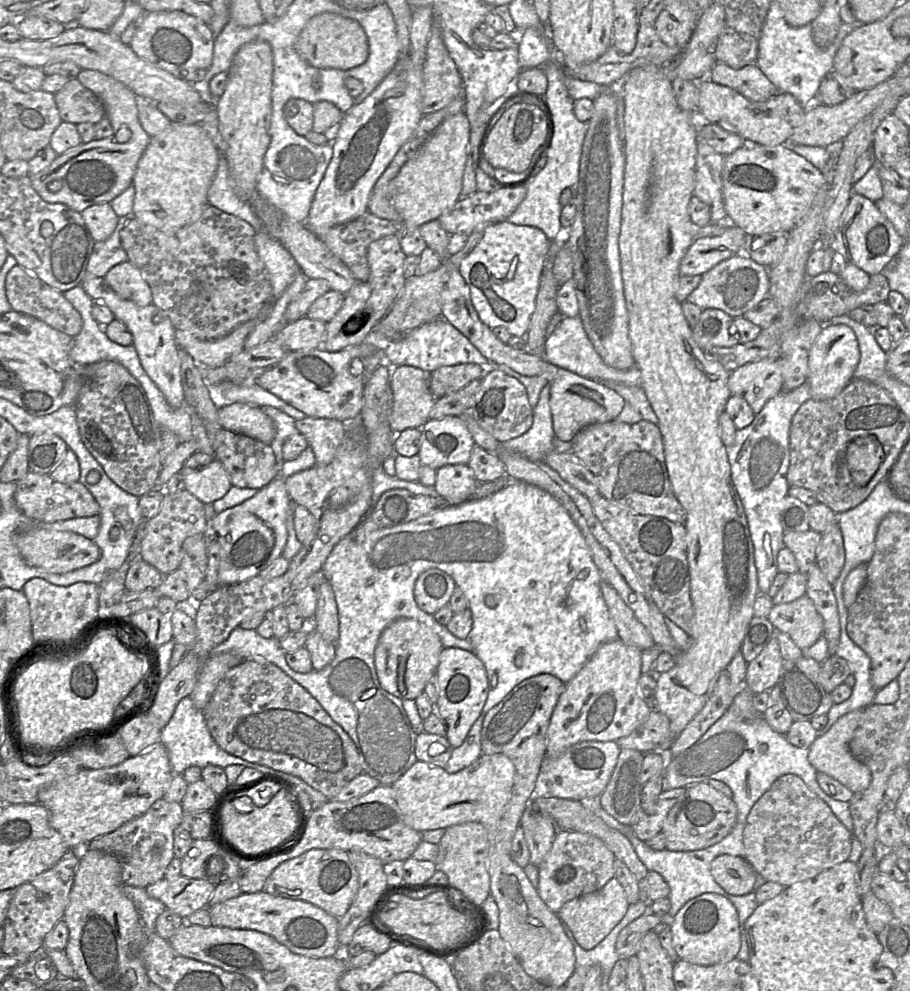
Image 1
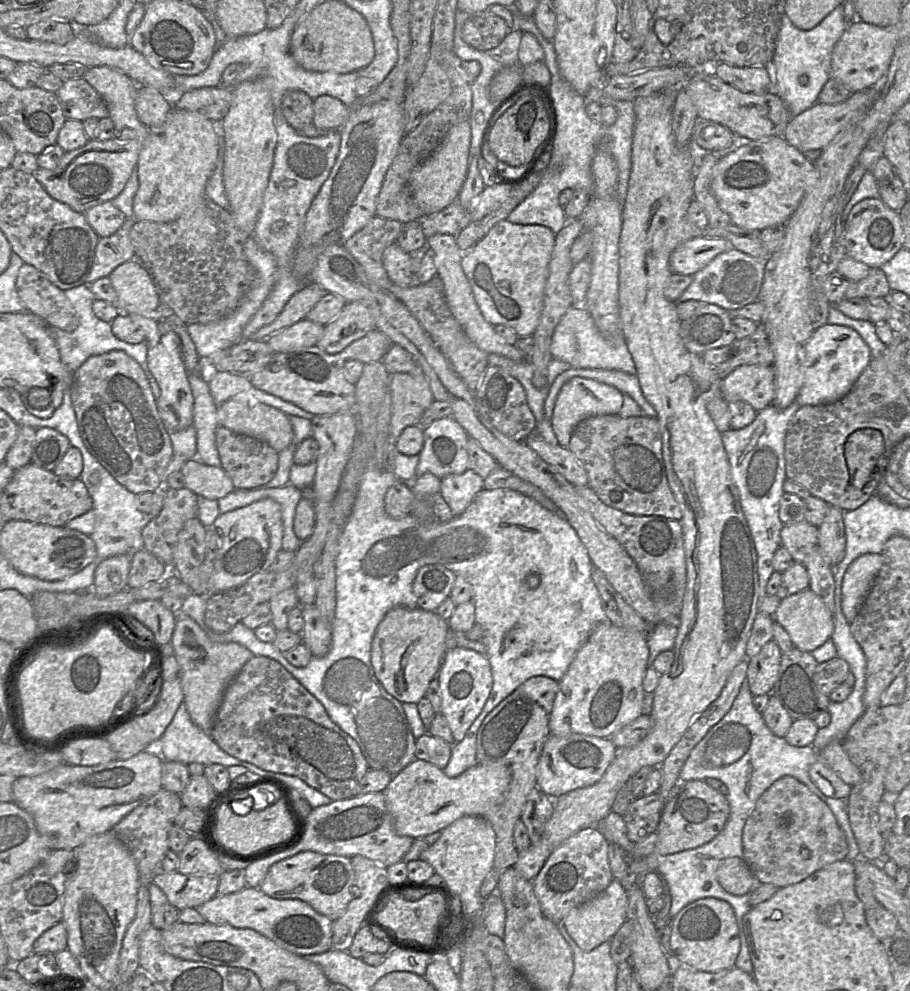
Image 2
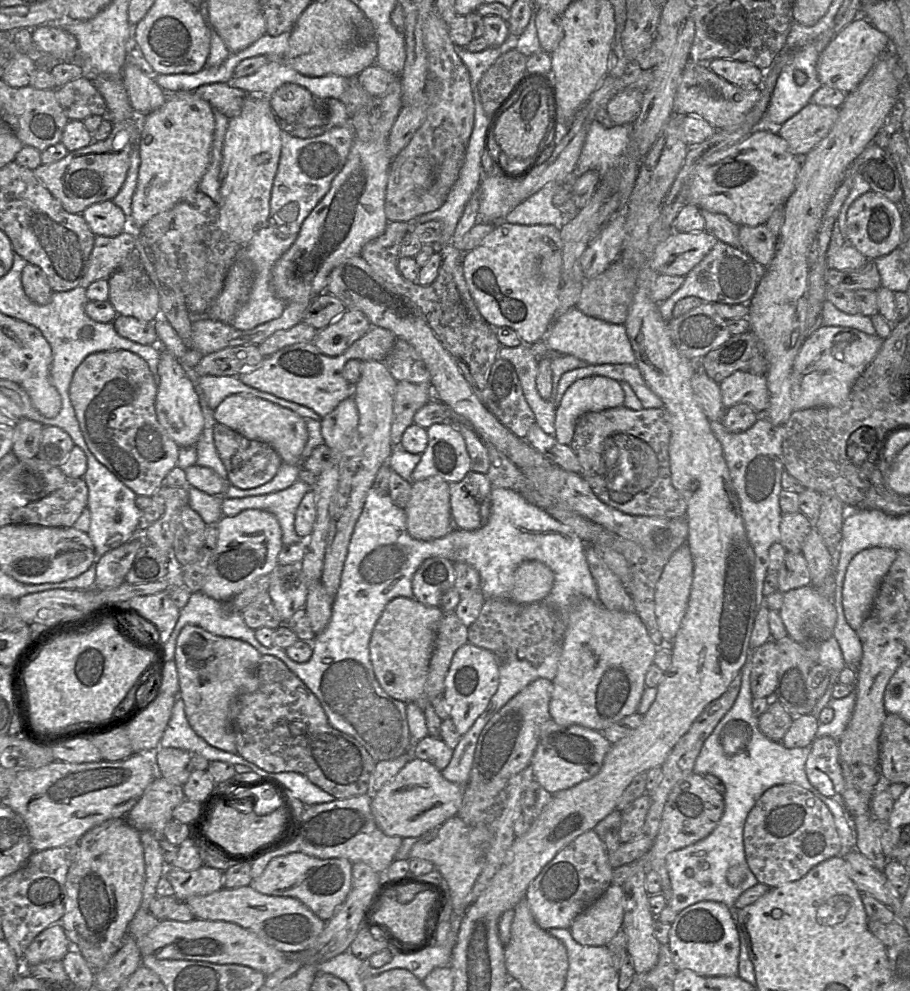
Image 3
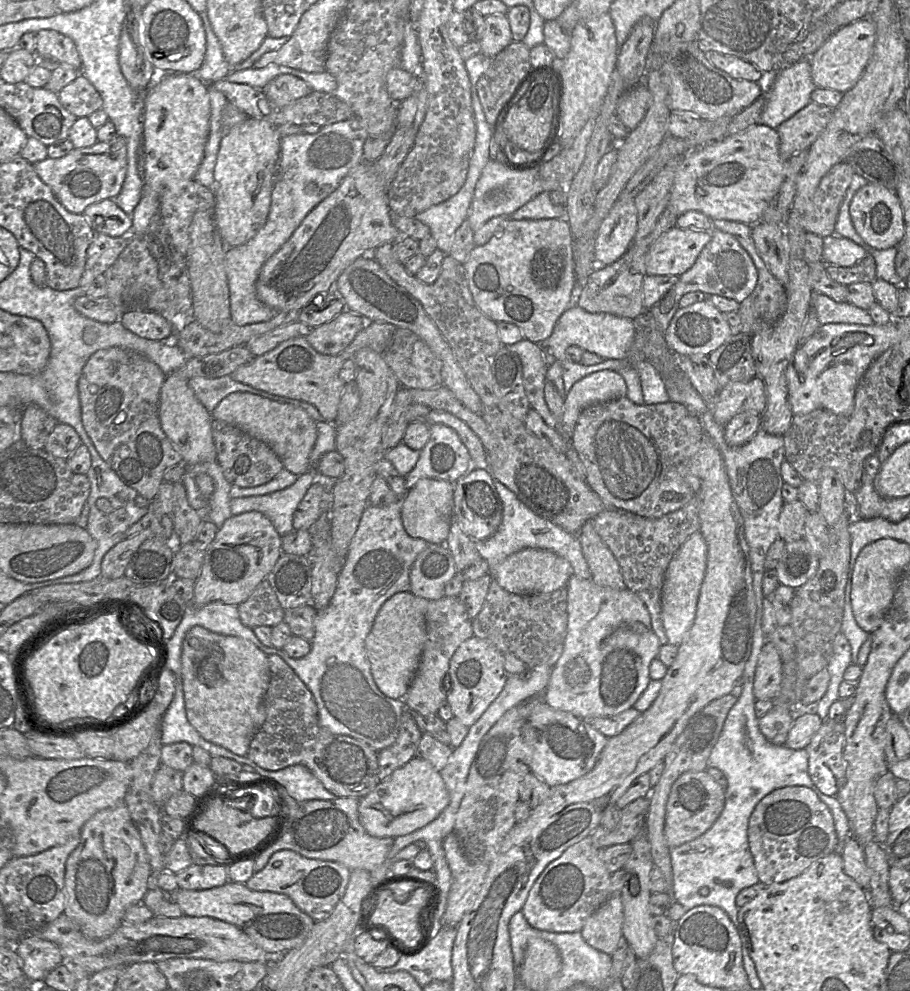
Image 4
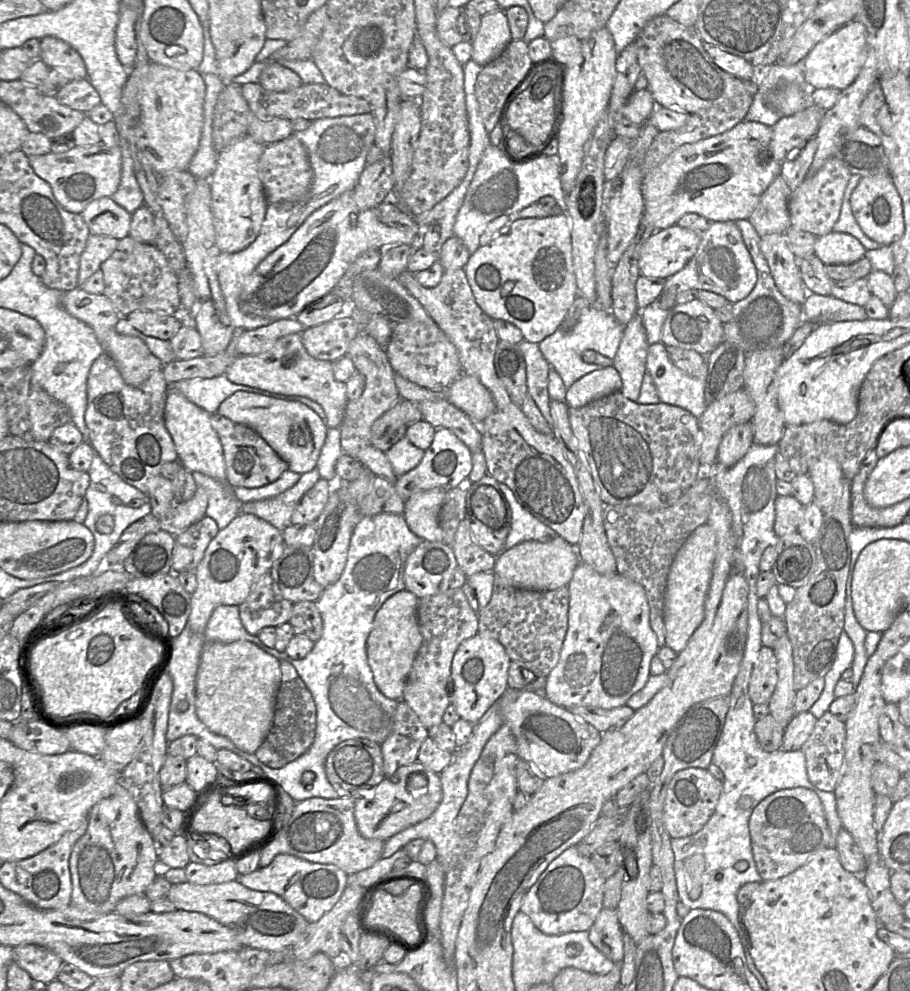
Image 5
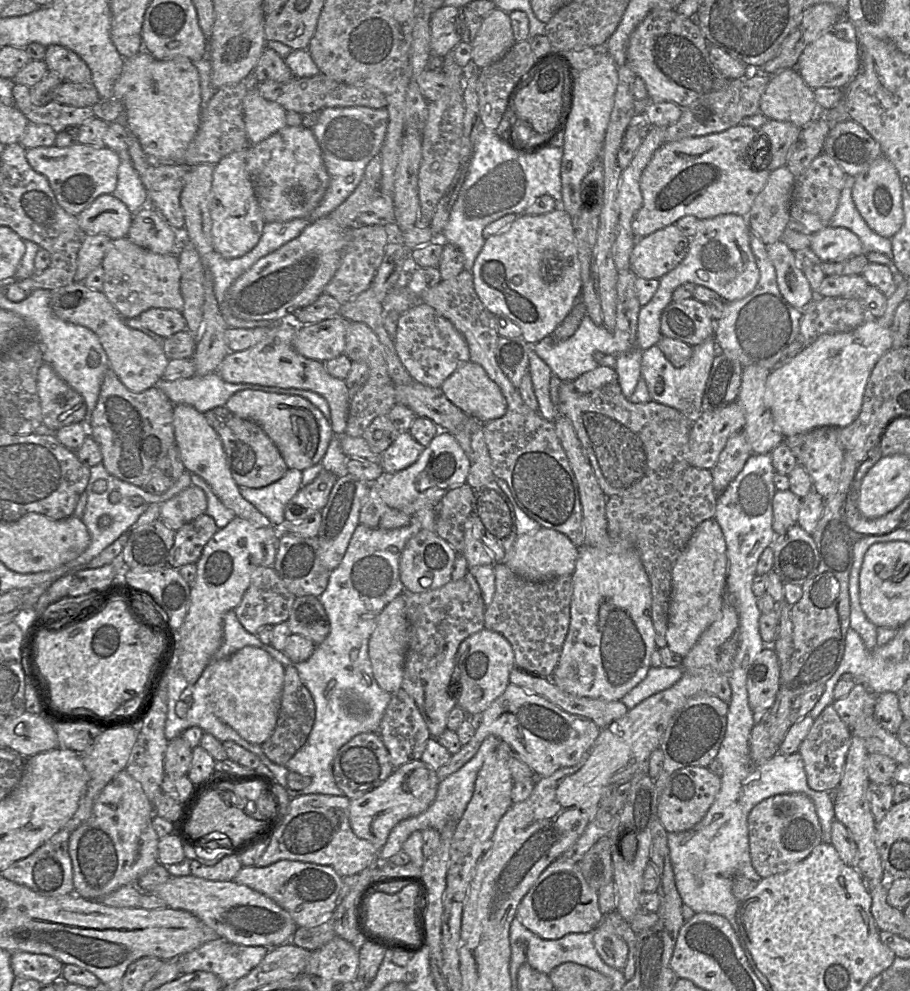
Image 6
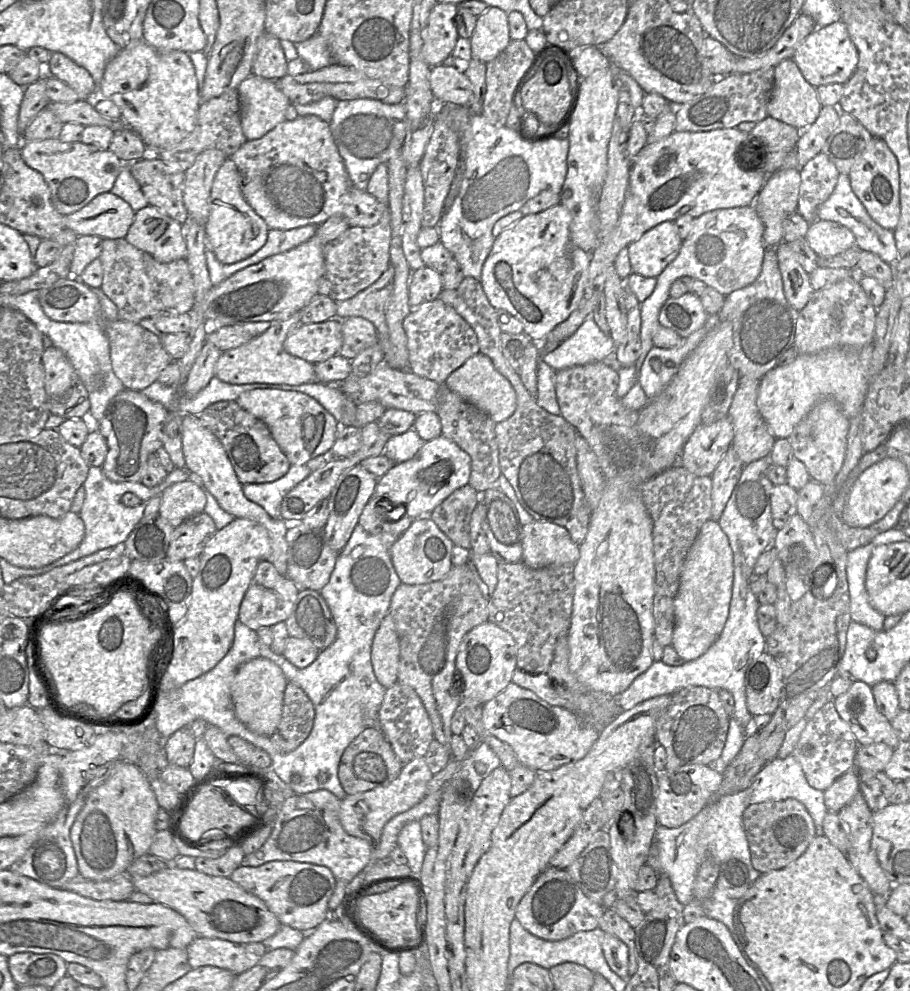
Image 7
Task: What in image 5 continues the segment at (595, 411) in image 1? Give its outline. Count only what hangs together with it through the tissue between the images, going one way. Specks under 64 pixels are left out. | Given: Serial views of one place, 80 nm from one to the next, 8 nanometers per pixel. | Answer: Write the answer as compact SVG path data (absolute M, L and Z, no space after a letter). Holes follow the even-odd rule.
M614 366L590 372L575 381L567 390L564 403L579 408L594 400L621 391L622 381Z

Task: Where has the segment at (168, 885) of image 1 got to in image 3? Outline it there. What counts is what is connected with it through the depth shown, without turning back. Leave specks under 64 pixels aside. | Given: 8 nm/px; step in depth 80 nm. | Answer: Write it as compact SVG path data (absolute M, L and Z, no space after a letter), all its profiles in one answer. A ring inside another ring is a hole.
M205 865L192 871L167 867L164 875L172 885L173 896L178 901L209 895L223 888L224 871Z

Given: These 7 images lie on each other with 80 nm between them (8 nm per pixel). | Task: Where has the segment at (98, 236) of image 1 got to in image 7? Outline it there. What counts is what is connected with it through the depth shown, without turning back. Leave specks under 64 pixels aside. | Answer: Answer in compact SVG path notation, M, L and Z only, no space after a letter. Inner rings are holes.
M109 191L97 195L83 208L64 218L65 225L78 236L117 239L125 238L134 214L126 201Z

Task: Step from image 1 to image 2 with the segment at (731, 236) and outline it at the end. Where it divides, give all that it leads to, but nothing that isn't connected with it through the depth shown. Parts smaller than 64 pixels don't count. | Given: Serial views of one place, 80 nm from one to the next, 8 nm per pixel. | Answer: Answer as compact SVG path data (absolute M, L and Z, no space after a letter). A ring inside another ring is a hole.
M695 237L683 242L671 253L669 266L674 274L693 276L730 248L725 239Z

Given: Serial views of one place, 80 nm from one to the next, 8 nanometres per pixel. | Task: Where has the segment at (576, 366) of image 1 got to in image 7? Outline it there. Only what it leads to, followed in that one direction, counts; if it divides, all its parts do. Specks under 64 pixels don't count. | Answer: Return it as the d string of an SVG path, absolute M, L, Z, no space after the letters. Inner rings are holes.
M587 318L576 332L554 350L540 352L541 360L555 371L603 361L615 351L610 335L600 330L592 318Z

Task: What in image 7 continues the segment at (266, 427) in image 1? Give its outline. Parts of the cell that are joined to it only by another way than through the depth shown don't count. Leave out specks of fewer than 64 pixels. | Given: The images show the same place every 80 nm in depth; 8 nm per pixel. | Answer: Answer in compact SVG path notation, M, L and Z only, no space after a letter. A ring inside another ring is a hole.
M253 389L241 393L236 402L268 426L273 439L291 465L306 465L320 455L329 455L329 459L333 458L330 457L330 451L340 425L314 398L295 391Z

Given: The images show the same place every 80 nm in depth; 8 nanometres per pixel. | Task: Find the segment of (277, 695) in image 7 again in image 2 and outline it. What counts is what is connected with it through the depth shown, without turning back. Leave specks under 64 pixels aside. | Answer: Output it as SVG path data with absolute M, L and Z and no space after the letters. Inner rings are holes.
M190 617L177 619L172 645L190 718L201 730L210 735L225 689L254 655L246 647L235 642L214 642Z

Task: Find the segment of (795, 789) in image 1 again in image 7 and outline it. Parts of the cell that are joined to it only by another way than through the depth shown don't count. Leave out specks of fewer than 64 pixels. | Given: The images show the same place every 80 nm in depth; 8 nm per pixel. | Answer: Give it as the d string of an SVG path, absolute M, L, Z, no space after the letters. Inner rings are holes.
M793 798L750 805L743 813L743 825L752 864L762 874L782 869L794 862L817 835L811 815L801 802Z

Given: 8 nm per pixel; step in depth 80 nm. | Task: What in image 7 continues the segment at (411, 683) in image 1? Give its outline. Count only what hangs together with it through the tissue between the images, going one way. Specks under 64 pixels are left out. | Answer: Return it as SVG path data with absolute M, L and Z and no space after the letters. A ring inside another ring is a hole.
M388 613L375 633L371 646L371 662L378 682L388 689L398 680L400 660L399 639Z

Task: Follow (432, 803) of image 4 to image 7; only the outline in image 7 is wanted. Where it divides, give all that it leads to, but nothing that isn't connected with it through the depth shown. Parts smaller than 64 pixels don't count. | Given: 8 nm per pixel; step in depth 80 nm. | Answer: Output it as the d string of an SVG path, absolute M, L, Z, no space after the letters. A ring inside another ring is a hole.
M417 757L402 766L396 779L386 786L372 790L346 795L341 800L339 819L343 829L357 838L377 845L385 824L397 814L403 813L420 803L427 795L427 784L433 772L425 762L424 757Z

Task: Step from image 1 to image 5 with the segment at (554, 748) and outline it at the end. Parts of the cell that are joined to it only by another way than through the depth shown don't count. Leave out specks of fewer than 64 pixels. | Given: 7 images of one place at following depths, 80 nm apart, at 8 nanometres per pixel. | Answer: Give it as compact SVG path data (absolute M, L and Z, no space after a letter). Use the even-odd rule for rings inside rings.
M580 562L573 572L573 576L568 583L569 589L569 609L568 609L568 627L562 644L560 656L556 666L551 670L546 678L546 685L543 695L552 703L571 709L576 706L593 706L603 709L612 709L623 706L627 700L636 692L641 690L650 676L650 665L652 658L657 655L659 650L658 640L655 632L650 625L650 608L646 598L644 588L631 580L619 575L602 575L592 569L586 563Z

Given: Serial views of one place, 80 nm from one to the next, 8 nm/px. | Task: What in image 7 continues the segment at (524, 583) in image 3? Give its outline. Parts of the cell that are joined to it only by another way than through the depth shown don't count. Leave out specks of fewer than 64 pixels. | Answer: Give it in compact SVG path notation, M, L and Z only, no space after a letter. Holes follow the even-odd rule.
M536 520L523 526L522 548L522 562L532 568L575 564L580 554L566 528Z

